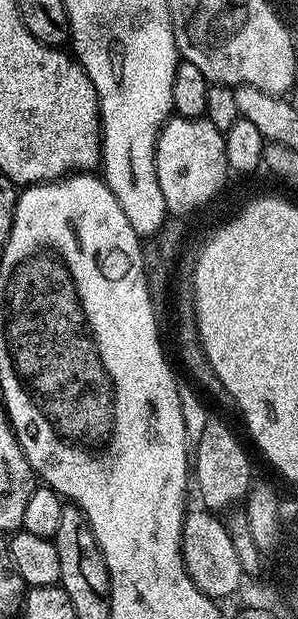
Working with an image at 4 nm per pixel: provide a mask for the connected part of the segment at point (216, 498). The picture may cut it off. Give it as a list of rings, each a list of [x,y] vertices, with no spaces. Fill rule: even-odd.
[[[209,418],[201,438],[193,444],[193,484],[199,487],[199,496],[203,499],[202,507],[212,513],[222,513],[222,508],[234,509],[235,503],[246,501],[248,492],[253,487],[251,480],[251,460],[243,449],[235,432],[223,420]]]

